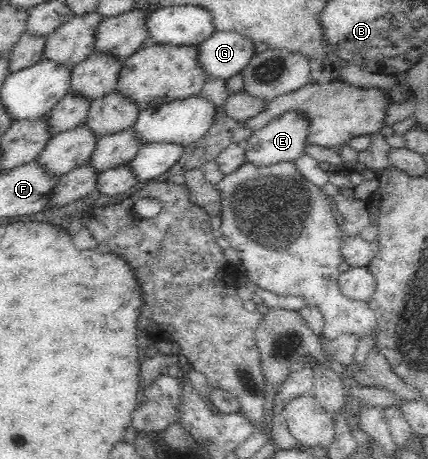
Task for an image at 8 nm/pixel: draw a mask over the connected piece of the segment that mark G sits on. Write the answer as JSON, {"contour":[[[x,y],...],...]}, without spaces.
{"contour":[[[213,32],[196,44],[196,61],[206,77],[227,80],[252,58],[253,42],[236,32]]]}

